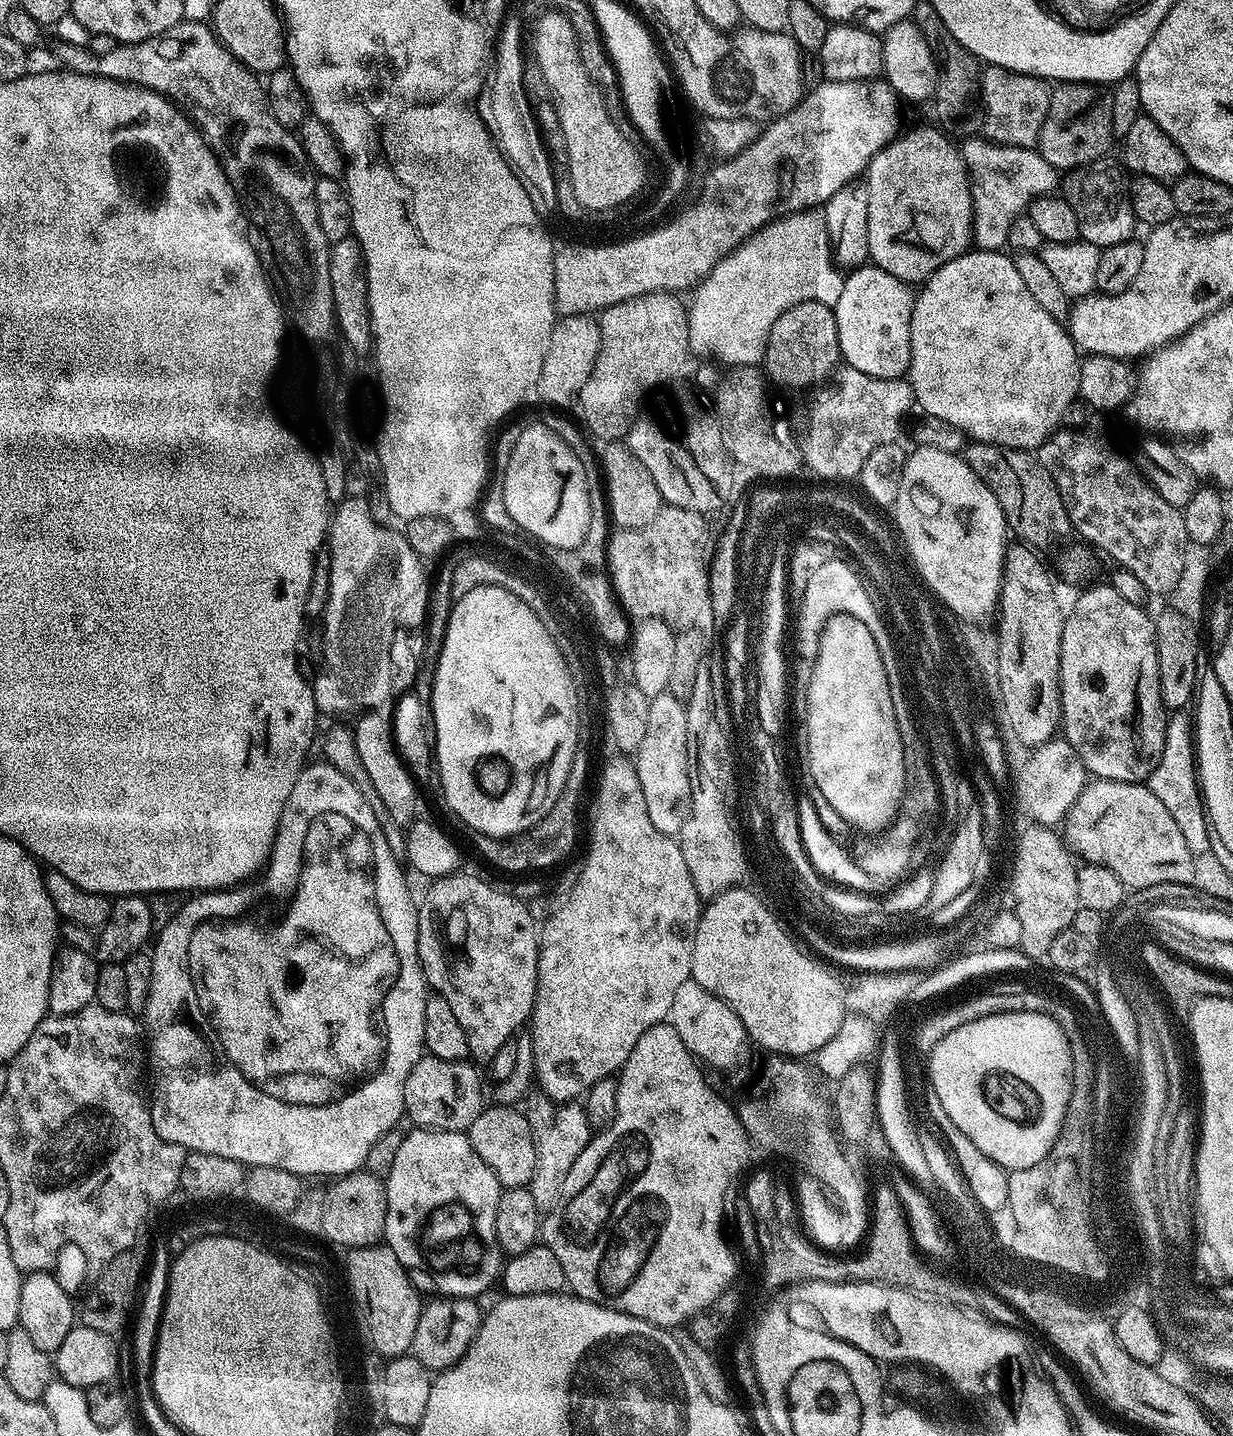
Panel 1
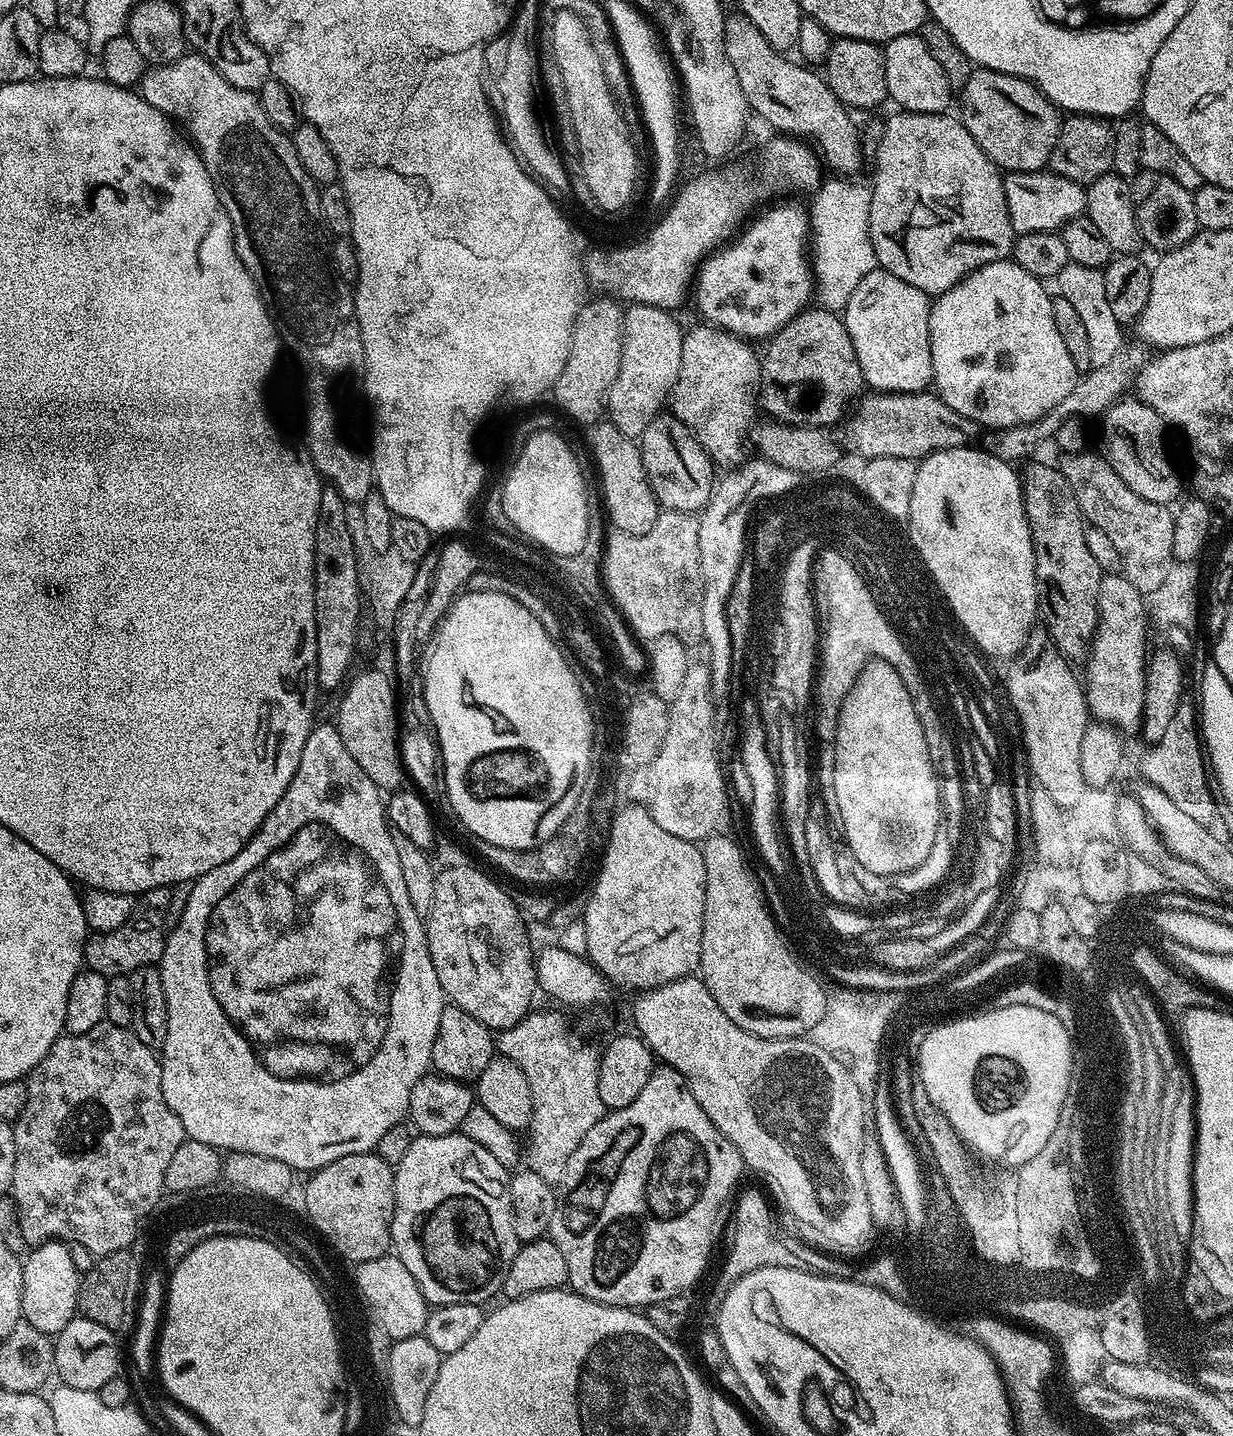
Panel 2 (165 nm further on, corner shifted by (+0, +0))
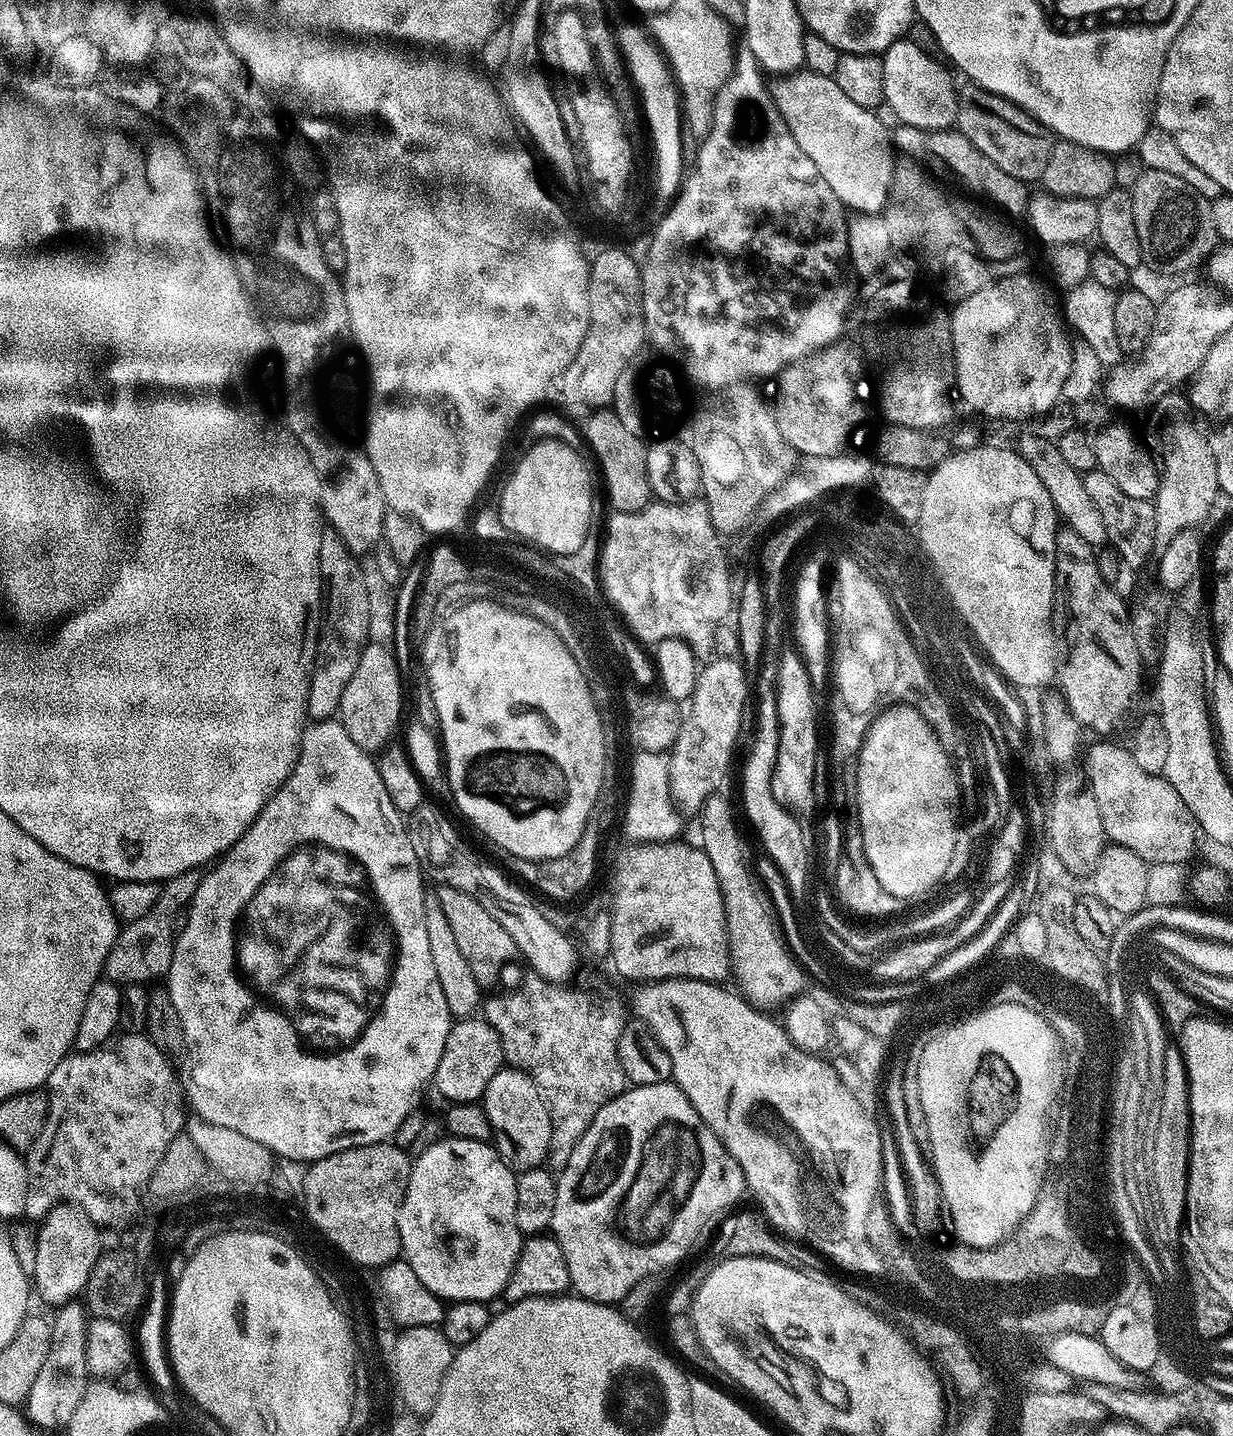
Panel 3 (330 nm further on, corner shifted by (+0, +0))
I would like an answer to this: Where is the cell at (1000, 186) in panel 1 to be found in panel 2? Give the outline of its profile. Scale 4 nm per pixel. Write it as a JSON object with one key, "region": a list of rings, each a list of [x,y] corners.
{"region":[[[1048,170],[1010,172],[1004,176],[1004,205],[1013,233],[1055,232],[1076,216],[1085,215],[1088,194],[1081,181],[1062,178]]]}

